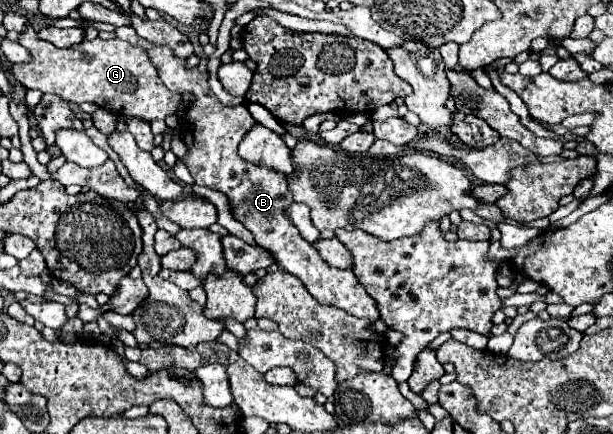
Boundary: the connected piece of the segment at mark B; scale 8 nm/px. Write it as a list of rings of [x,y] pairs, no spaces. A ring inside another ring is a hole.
[[[119,27],[115,35],[131,45],[143,47],[149,53],[153,65],[159,69],[161,81],[169,91],[175,91],[179,95],[189,93],[193,97],[185,115],[179,121],[179,137],[187,145],[187,157],[183,157],[181,161],[187,165],[195,183],[225,193],[231,203],[231,215],[253,233],[257,245],[269,249],[275,255],[275,259],[287,273],[303,281],[303,285],[315,297],[317,303],[343,309],[353,317],[377,321],[379,311],[375,309],[375,301],[367,297],[367,291],[355,281],[353,273],[349,273],[349,269],[343,271],[343,269],[329,267],[319,257],[319,253],[315,253],[313,245],[307,243],[297,231],[297,227],[291,223],[289,215],[285,213],[285,207],[293,203],[291,191],[287,189],[287,177],[275,169],[253,165],[239,157],[237,147],[245,137],[245,133],[255,125],[255,119],[251,117],[247,107],[221,105],[215,93],[209,89],[207,83],[209,73],[199,71],[197,67],[187,69],[185,59],[177,57],[167,45],[153,45],[147,39],[141,39],[131,27]]]

